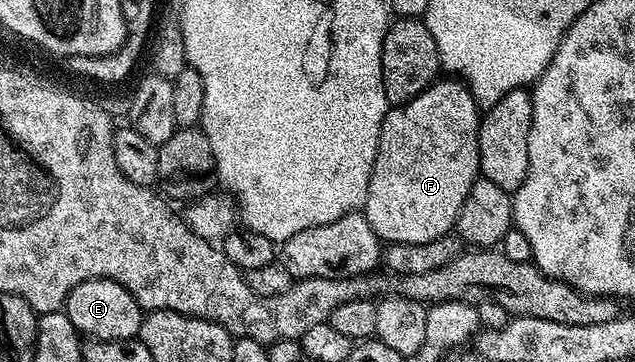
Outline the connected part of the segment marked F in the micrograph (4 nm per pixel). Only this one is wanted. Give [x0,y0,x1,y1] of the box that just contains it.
[365,77,481,243]

